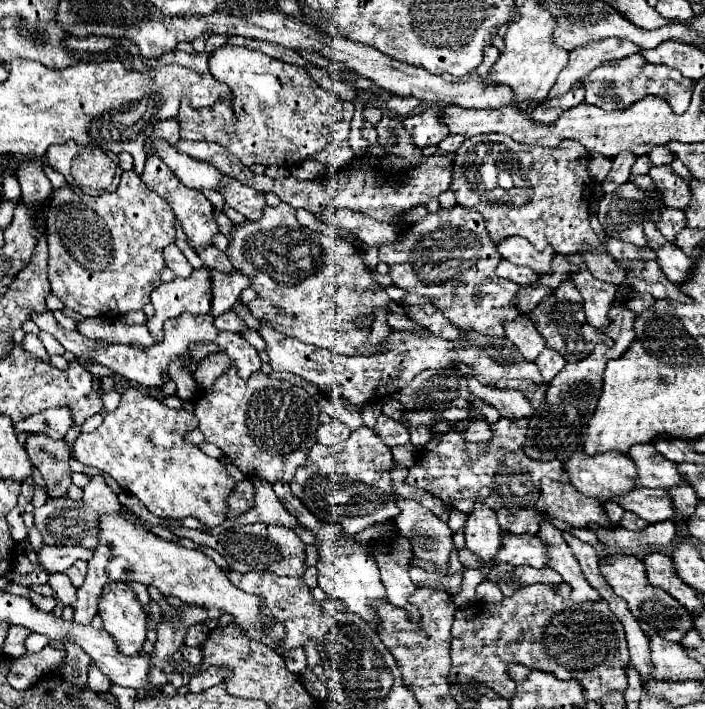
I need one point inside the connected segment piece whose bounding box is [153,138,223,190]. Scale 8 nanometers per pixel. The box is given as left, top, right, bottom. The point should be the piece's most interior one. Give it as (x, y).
(194, 173)

